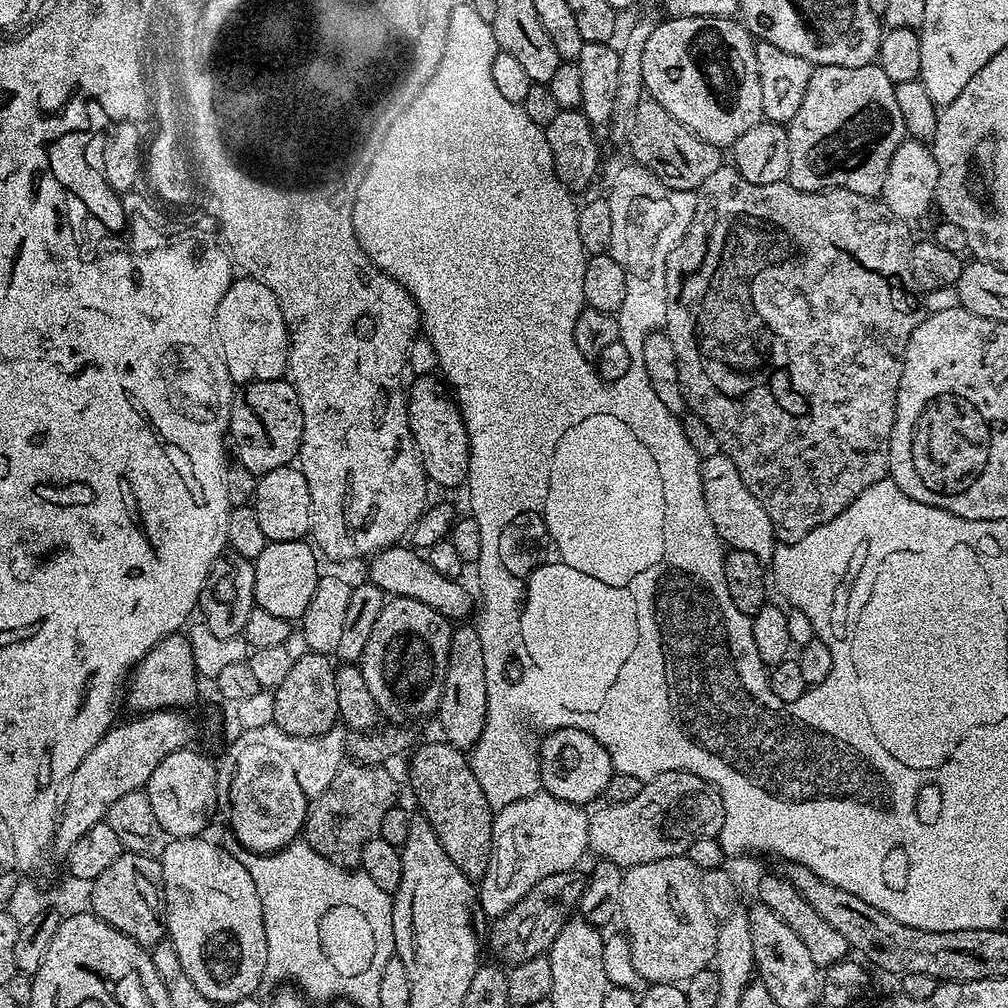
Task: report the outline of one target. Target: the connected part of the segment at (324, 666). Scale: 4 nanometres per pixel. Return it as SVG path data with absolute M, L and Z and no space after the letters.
M307 651L304 656L293 659L290 674L286 674L282 686L271 693L272 716L276 727L291 736L324 736L337 727L338 686L336 668L327 655Z

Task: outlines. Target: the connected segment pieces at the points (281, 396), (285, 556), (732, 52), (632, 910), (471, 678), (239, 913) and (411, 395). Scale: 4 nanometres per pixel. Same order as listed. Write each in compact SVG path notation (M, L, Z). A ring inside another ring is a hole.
M287 379L255 380L245 385L232 402L230 440L236 443L237 461L255 476L289 465L299 455L304 416L294 384Z
M304 538L268 542L254 561L255 607L270 610L270 614L278 614L278 618L299 621L306 606L310 606L310 598L314 598L314 590L322 575L321 569L316 569L316 556L317 549Z
M693 14L690 17L664 18L661 24L657 23L642 50L642 78L651 99L658 101L671 116L678 118L678 122L711 144L730 146L742 138L750 126L764 120L756 44L743 23L727 16Z
M686 854L625 871L619 919L624 920L622 928L632 945L634 969L641 981L680 984L715 961L718 924L706 910L700 873Z
M460 622L453 627L450 654L446 662L446 682L438 709L447 743L461 750L471 750L482 738L486 726L486 658L482 658L482 638L475 623Z
M191 836L185 840L169 839L166 850L158 858L162 866L164 879L164 927L167 939L171 940L178 954L178 962L182 962L182 970L186 970L186 978L198 986L198 990L208 1000L218 1002L222 1006L230 1002L246 1000L257 995L260 983L266 977L266 930L262 902L258 898L258 890L254 886L254 878L250 878L250 870L238 862L219 843L211 844L205 838Z
M420 376L406 392L408 398L408 421L414 434L416 449L424 467L424 475L434 482L442 482L446 490L465 483L470 466L470 442L455 395L446 387L443 379Z

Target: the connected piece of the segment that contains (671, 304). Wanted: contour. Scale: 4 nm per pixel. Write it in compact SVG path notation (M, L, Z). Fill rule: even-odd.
M722 166L718 170L714 170L714 174L710 174L710 178L706 178L706 182L702 182L702 186L698 190L696 216L692 219L692 224L688 227L683 242L668 256L666 262L666 290L668 291L666 331L668 337L674 342L674 350L678 354L676 365L680 371L680 385L684 388L687 407L699 415L702 422L706 422L706 425L710 426L710 430L717 436L719 451L732 459L734 466L742 474L746 486L768 509L768 517L772 523L772 528L776 531L777 541L793 544L806 538L806 534L810 534L810 530L814 530L818 526L830 522L830 518L842 514L842 510L850 507L854 498L858 498L858 494L862 494L862 490L866 490L874 482L889 479L890 438L896 421L896 399L898 398L898 388L902 382L904 355L906 354L906 346L910 342L910 334L914 334L916 325L920 323L926 312L922 303L921 289L910 270L910 254L912 253L914 235L912 236L912 232L908 228L911 228L909 221L898 218L898 214L894 214L894 210L885 206L883 199L854 194L845 188L831 188L828 192L803 192L787 182L755 184L742 178L742 174L734 166Z

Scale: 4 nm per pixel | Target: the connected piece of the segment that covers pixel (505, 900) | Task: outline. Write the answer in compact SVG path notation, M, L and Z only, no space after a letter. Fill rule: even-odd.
M537 791L535 796L527 796L510 806L499 809L492 822L492 857L483 880L478 884L478 908L488 918L506 914L520 899L528 893L536 882L550 874L562 874L573 871L584 855L589 855L588 847L589 813L579 804L571 804L549 796L547 792Z

